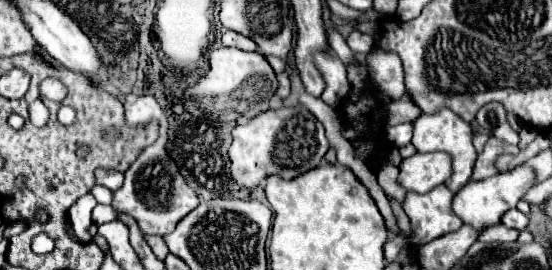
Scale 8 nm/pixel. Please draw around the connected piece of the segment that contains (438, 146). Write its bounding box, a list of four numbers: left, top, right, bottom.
[412,110,476,192]

